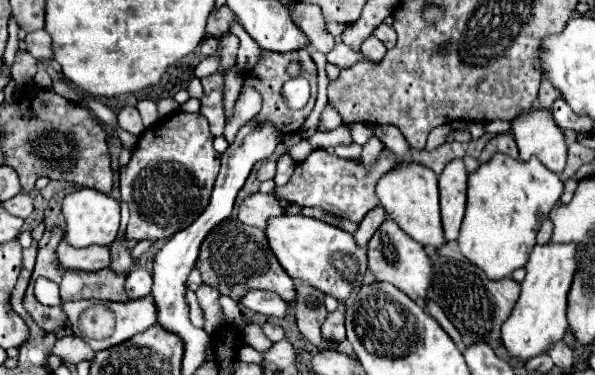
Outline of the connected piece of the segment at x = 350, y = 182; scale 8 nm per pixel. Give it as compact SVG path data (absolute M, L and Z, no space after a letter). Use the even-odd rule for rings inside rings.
M314 150L304 162L296 164L296 170L292 178L288 180L288 184L276 186L272 194L276 196L276 200L286 200L288 204L296 204L300 208L316 206L334 216L360 222L368 210L378 206L378 198L374 192L376 182L382 178L382 174L386 174L396 164L398 164L398 158L390 154L388 150L384 150L380 158L376 160L374 168L370 170L370 174L366 174L364 166L358 160L344 160L326 150Z

